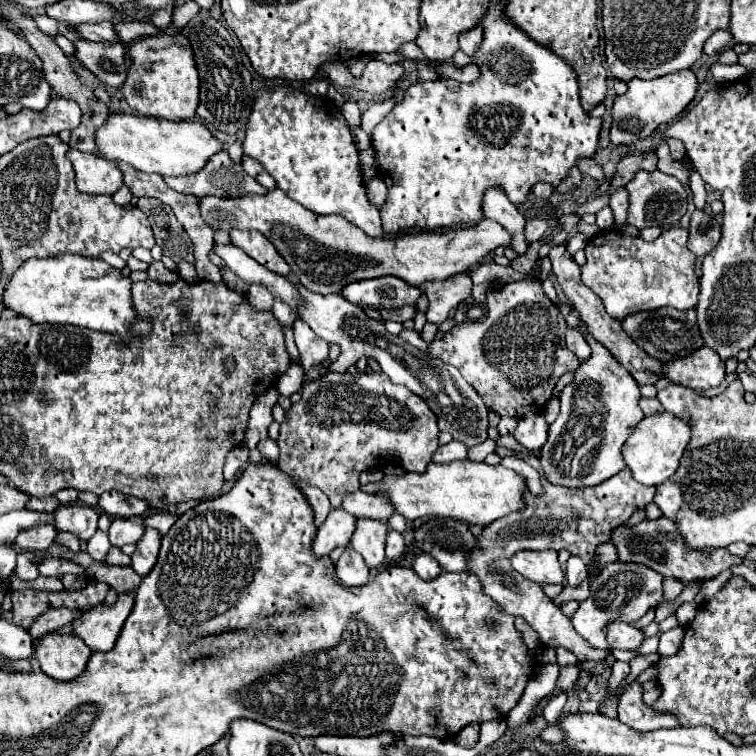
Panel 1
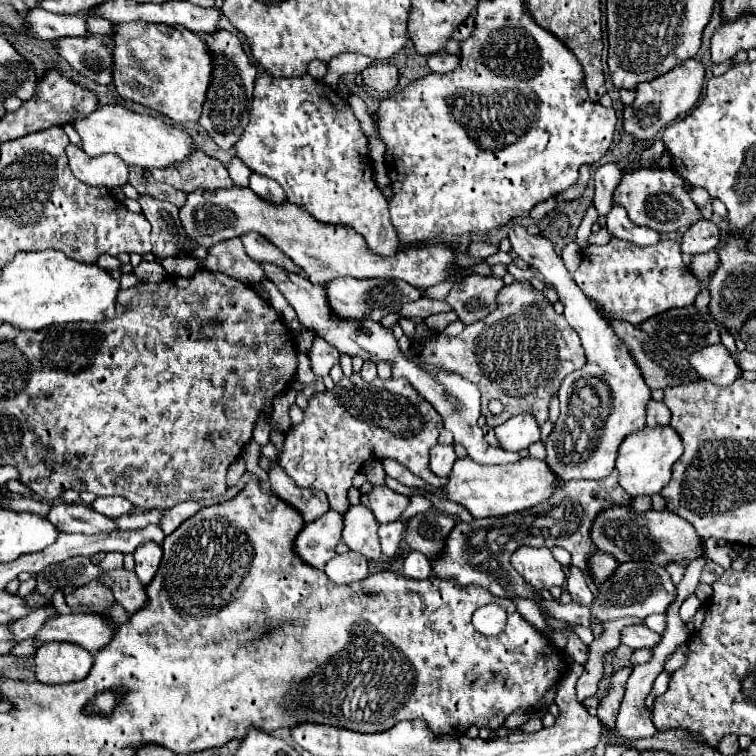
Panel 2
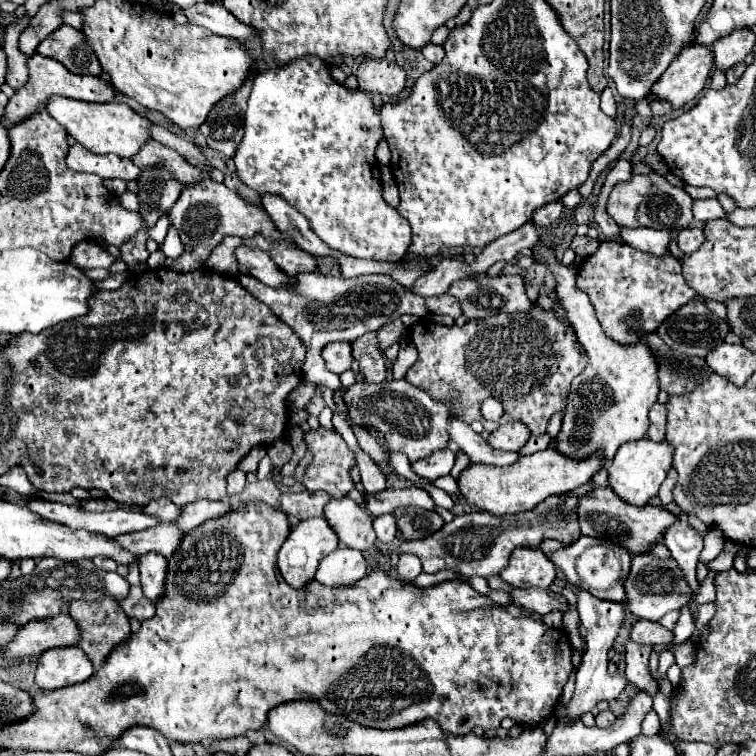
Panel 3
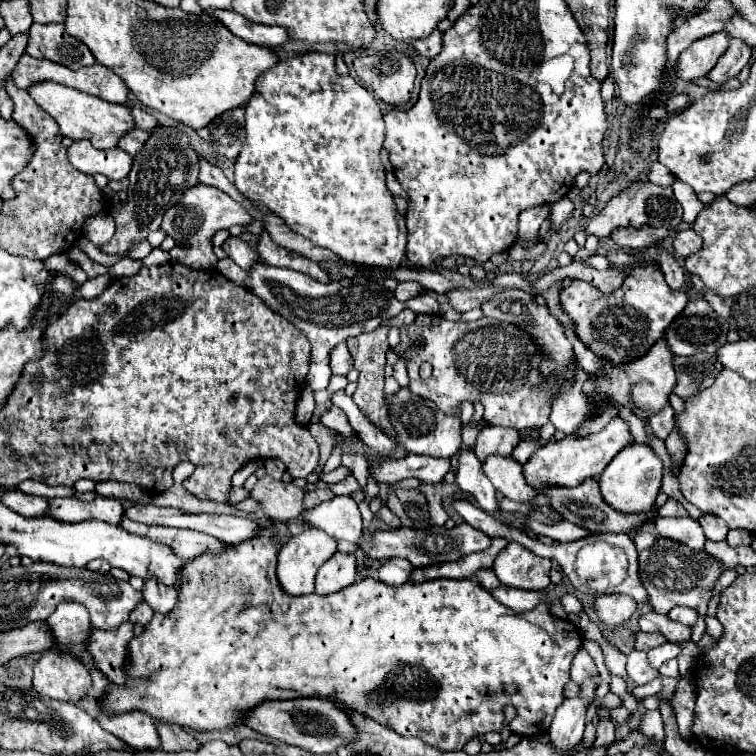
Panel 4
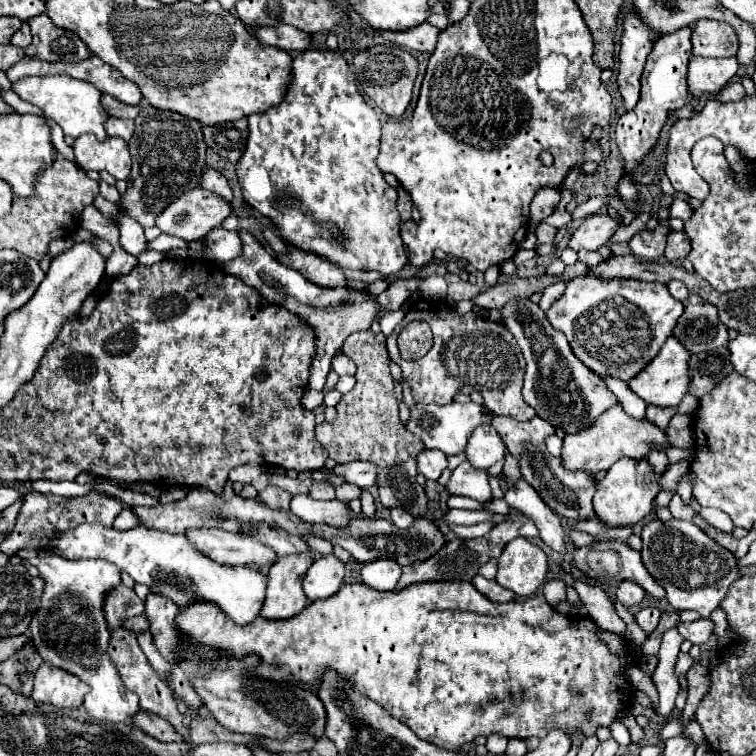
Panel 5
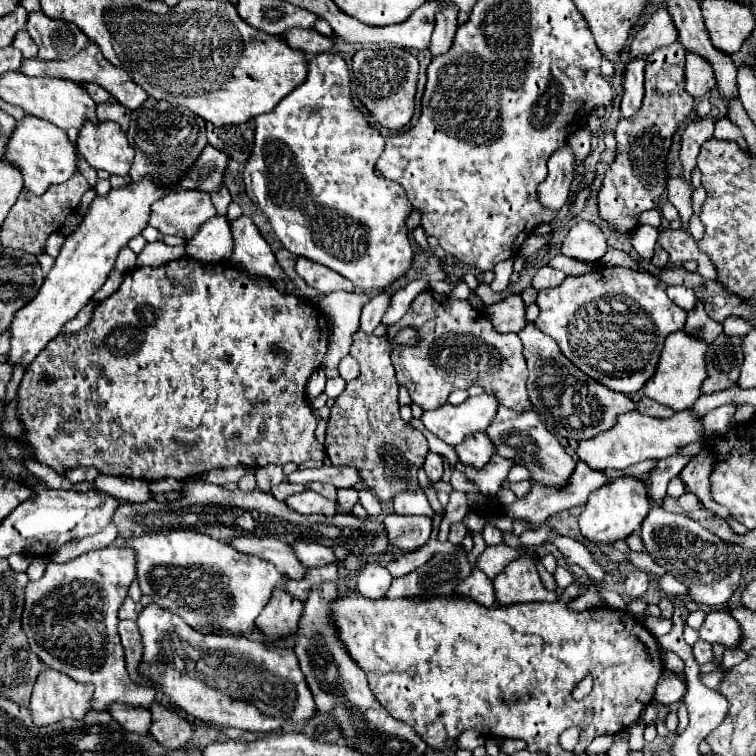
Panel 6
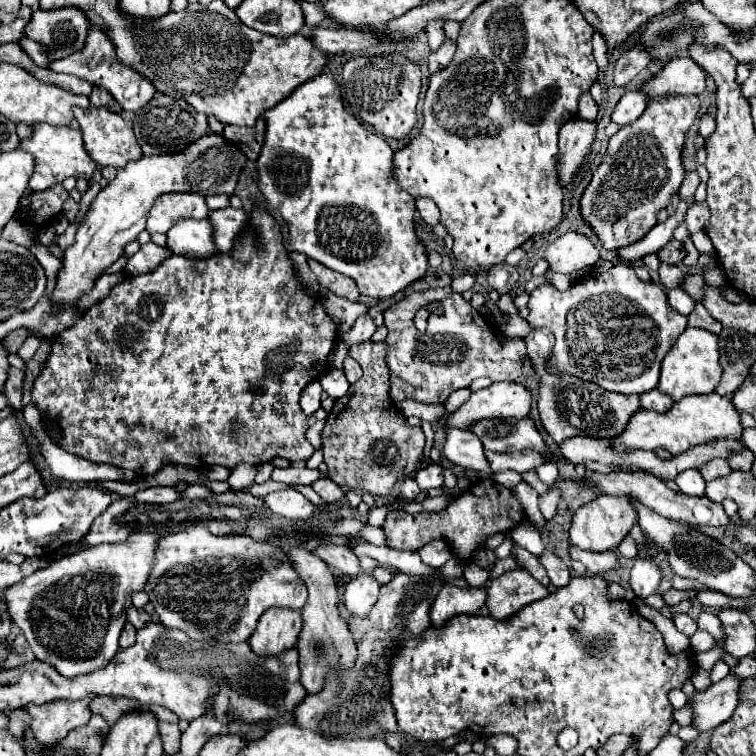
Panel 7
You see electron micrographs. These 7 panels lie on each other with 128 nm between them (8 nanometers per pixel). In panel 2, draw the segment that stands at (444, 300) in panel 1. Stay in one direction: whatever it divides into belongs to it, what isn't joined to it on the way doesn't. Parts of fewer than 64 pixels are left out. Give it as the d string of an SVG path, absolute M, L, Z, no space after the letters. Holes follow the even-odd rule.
M468 276L464 282L456 284L456 286L450 290L450 294L448 294L448 304L456 310L456 314L460 316L460 320L462 320L464 324L472 324L472 322L476 322L476 320L486 318L486 316L492 312L492 308L496 308L496 294L500 292L502 286L504 286L504 284L502 284L502 280L498 280L498 278L490 278L490 276ZM474 300L478 300L480 306L474 306Z

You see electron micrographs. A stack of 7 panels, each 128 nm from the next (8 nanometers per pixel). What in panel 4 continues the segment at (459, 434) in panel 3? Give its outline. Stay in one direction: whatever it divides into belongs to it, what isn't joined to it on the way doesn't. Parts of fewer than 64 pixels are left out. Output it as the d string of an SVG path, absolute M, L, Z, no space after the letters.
M488 456L482 462L482 470L488 476L488 480L494 484L498 492L502 492L506 498L516 502L526 502L536 498L536 494L524 484L522 476L522 464L516 462L512 456Z

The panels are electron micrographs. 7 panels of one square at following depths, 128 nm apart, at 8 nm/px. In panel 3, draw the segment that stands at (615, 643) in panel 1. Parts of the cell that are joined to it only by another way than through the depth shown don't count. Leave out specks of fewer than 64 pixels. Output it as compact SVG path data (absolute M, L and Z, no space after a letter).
M636 620L636 624L632 626L630 632L630 640L636 644L660 644L666 646L672 640L672 632L662 628L658 622L650 622L650 620Z

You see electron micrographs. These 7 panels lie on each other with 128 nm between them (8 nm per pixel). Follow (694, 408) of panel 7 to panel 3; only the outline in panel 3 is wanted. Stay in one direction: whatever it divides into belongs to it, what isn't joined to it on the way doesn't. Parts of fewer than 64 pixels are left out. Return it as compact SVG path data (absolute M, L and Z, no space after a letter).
M546 448L530 456L520 456L518 462L512 466L498 468L488 464L470 464L466 470L462 470L458 478L458 488L462 498L476 510L492 512L496 516L516 514L532 510L536 504L552 494L566 494L576 490L578 486L584 486L602 466L604 460L600 456L588 460L568 460L560 456L554 448Z

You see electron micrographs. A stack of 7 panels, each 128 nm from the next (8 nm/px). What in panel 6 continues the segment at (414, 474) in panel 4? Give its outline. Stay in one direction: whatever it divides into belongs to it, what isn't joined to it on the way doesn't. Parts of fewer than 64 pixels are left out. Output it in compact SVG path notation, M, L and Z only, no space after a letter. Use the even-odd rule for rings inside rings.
M428 452L426 462L424 462L424 470L432 482L438 482L442 478L442 472L444 472L444 458L436 452ZM322 466L310 470L296 470L290 476L286 476L286 480L304 486L310 482L328 482L334 484L336 488L350 488L362 484L360 472L354 466Z

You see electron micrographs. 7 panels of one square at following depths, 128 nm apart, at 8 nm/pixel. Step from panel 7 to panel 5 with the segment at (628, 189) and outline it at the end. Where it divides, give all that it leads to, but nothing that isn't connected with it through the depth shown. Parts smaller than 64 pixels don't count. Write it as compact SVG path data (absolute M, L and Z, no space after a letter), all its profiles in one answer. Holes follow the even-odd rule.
M684 26L678 32L666 34L656 40L654 50L650 52L644 68L644 80L642 80L642 96L634 110L626 112L618 124L616 124L616 144L626 160L626 172L630 174L634 164L646 156L652 146L658 140L658 132L664 126L668 112L682 108L688 102L688 84L686 84L686 72L688 72L688 60L690 60L690 36L694 26ZM624 176L624 178L618 182L618 194L620 194L624 200L636 200L636 198L638 198L638 188L634 186L634 182L632 182L630 176Z

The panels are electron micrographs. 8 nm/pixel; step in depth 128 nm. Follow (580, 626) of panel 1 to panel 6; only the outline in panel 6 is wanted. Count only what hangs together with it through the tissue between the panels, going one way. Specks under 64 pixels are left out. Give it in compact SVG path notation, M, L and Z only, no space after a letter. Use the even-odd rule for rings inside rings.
M652 508L648 512L648 516L644 518L644 524L640 528L640 536L642 536L646 552L652 554L656 562L660 562L662 566L666 566L666 570L672 572L678 580L682 580L684 584L688 584L688 594L686 596L690 598L690 602L694 602L698 606L718 608L718 606L726 604L728 598L738 588L740 578L742 578L742 566L738 562L738 554L734 552L732 546L724 544L716 534L708 532L706 528L702 528L696 520L692 520L688 516L666 512L664 508ZM474 568L474 572L460 586L456 586L456 594L472 598L478 604L484 604L486 608L496 604L496 594L494 594L492 580L488 580L488 576L478 568Z

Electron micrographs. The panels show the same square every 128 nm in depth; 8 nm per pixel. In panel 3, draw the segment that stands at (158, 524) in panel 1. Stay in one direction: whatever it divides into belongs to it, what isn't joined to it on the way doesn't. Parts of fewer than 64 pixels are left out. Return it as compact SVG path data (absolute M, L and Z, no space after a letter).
M198 500L192 504L182 506L182 512L178 516L178 520L174 522L180 530L190 532L194 526L200 526L202 522L222 516L224 512L232 510L232 506L224 504L224 502L212 502L212 500Z

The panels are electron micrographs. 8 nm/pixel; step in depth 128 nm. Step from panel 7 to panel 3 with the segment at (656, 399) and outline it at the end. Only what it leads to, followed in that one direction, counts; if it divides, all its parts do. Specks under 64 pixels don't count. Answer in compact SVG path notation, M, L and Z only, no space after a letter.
M654 404L650 410L648 438L654 442L664 440L664 428L666 428L666 408L664 408L664 404Z

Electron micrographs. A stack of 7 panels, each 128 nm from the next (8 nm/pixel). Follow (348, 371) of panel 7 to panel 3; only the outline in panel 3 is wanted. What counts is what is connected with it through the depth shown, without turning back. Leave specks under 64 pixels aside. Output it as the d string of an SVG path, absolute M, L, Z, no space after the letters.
M332 342L326 348L322 348L322 358L326 362L326 368L334 374L342 374L352 364L352 352L348 342Z

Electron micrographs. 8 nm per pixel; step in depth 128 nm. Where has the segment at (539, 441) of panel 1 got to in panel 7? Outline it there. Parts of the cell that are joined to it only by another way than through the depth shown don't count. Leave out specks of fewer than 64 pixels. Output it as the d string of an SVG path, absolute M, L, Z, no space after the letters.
M452 428L444 444L444 456L452 464L474 470L478 474L478 480L492 478L492 468L484 456L484 446L480 444L480 438L472 432L458 432L456 428Z

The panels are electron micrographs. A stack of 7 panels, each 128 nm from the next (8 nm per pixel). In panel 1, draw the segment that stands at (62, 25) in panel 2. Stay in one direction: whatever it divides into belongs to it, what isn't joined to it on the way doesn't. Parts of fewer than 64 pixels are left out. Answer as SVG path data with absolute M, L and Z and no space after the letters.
M100 22L100 24L80 24L78 32L82 38L92 40L92 42L122 42L120 36L116 34L112 22Z

